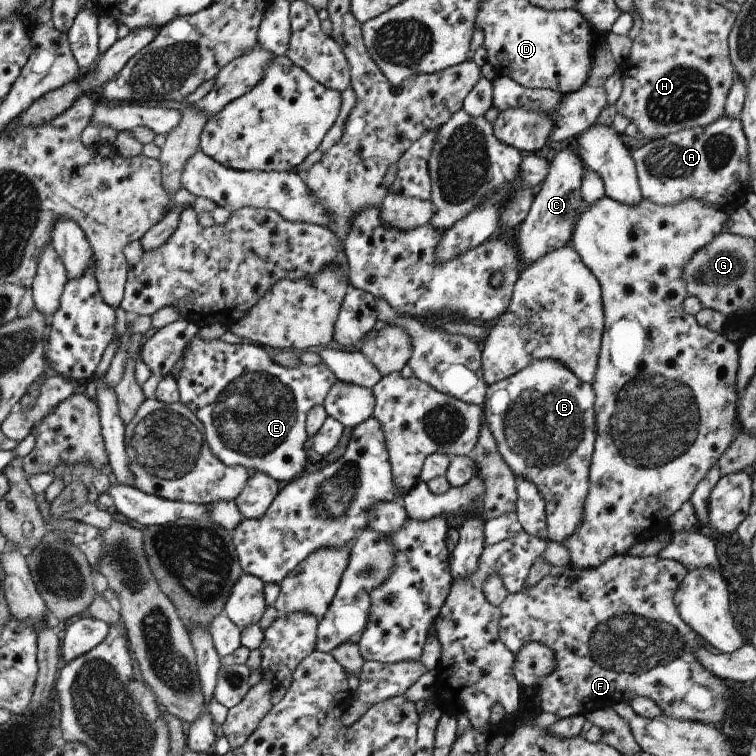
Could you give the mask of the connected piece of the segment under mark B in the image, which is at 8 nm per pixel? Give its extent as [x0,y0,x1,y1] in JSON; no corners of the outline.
[483,359,595,543]

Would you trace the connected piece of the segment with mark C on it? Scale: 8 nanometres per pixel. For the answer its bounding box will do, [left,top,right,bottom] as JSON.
[517,149,587,268]

